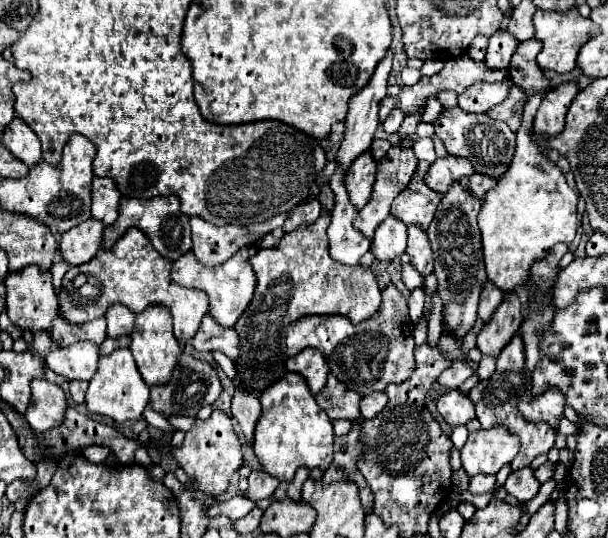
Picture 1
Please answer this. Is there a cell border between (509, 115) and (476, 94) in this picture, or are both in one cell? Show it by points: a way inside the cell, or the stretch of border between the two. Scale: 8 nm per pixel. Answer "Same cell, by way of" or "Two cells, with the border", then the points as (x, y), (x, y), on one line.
Two cells, with the border (488, 114), (490, 110), (493, 110), (493, 107), (496, 107), (497, 105), (504, 103), (505, 99), (508, 99), (511, 87), (513, 85)

